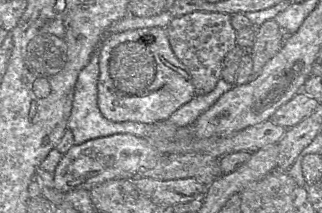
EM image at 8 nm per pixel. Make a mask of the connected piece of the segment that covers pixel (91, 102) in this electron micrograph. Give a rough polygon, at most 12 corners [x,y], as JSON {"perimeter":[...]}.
{"perimeter":[[100,45],[76,80],[67,128],[74,143],[123,133],[143,138],[152,123],[113,122],[97,104]]}

